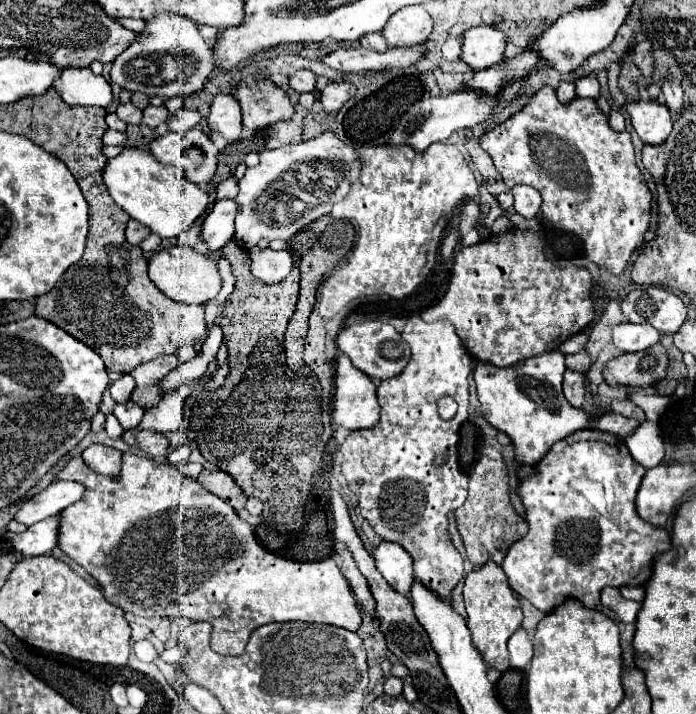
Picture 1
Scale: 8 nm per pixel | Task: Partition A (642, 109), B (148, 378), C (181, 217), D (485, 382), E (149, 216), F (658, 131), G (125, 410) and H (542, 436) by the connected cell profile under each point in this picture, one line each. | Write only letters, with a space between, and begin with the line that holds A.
A F
B
C E
D H
G

